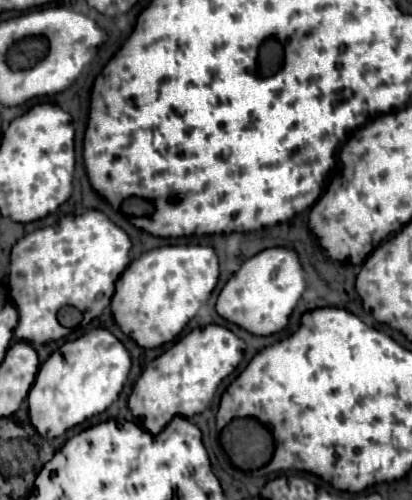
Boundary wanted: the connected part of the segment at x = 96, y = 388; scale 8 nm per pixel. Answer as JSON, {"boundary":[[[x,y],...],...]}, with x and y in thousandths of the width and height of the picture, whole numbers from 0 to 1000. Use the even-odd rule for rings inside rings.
{"boundary":[[[226,658],[182,682],[163,682],[95,734],[66,790],[75,850],[100,874],[143,874],[177,850],[250,826],[289,794],[313,738],[313,702],[255,658]]]}

